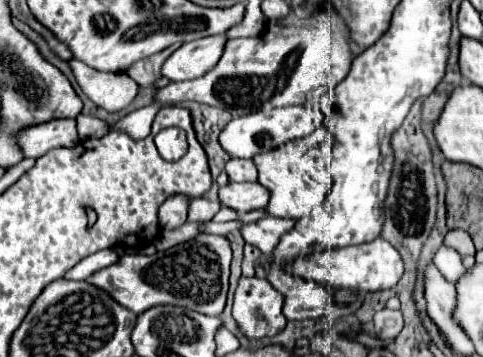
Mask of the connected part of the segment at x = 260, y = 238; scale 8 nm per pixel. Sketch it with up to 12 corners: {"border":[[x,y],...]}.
{"border":[[261,218],[241,228],[245,244],[273,254],[295,226],[285,218]]}

